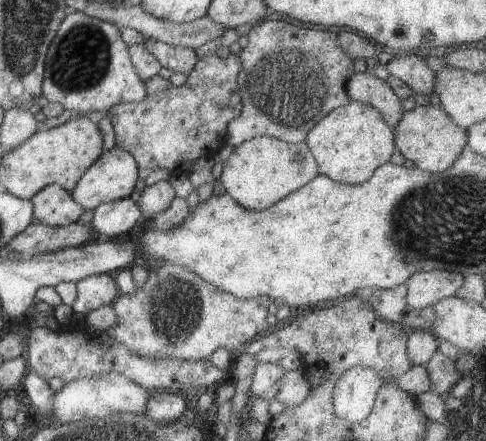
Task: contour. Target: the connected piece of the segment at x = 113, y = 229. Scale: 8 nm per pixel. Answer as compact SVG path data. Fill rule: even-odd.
M125 197L98 204L92 210L90 225L98 239L116 239L133 228L140 215L138 203Z

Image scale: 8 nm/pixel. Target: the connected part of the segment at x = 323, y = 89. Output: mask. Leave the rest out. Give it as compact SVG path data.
M263 21L258 25L253 24L251 29L247 33L248 43L244 48L240 49L238 55L240 62L240 69L236 76L236 83L238 86L238 93L240 96L240 101L242 104L242 109L237 115L237 118L231 119L226 126L226 149L232 149L241 142L253 137L273 137L286 143L300 143L304 142L304 138L307 136L309 129L315 126L321 118L323 118L330 110L334 108L343 106L350 101L345 90L346 80L354 73L353 63L354 58L348 55L341 48L340 42L338 41L337 30L327 30L323 31L314 30L313 28L302 29L301 27L296 27L294 25L288 24L284 21Z

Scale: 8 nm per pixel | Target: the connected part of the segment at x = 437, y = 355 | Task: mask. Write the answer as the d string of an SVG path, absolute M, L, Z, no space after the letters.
M439 350L429 357L425 367L431 383L430 392L445 397L450 392L451 386L458 382L461 376L454 367L454 361Z

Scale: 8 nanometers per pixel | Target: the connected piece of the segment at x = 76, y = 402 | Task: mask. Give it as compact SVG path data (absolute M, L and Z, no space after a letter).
M117 373L76 378L67 381L52 394L52 415L50 418L63 424L79 422L88 418L106 417L112 412L144 415L145 401L148 401L149 397L148 391Z

